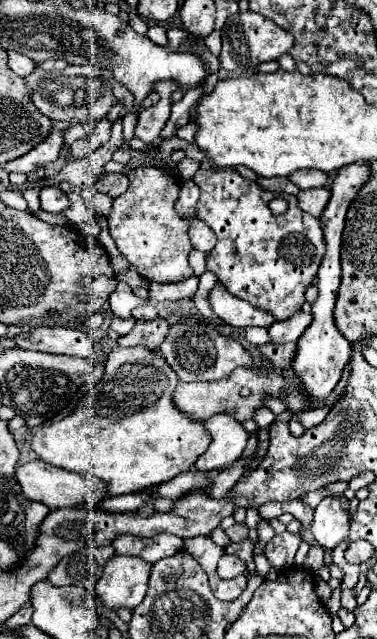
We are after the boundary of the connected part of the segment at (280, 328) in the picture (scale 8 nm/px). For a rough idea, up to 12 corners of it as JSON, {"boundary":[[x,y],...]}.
{"boundary":[[296,313],[268,327],[272,343],[298,341],[312,313]]}

